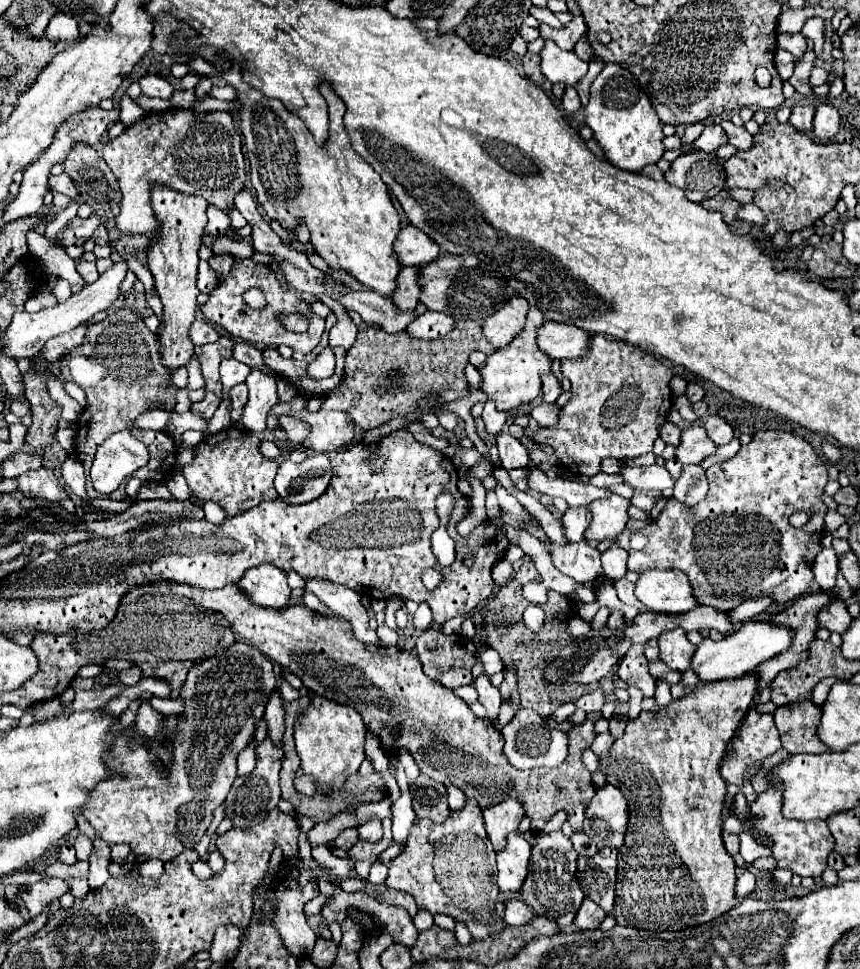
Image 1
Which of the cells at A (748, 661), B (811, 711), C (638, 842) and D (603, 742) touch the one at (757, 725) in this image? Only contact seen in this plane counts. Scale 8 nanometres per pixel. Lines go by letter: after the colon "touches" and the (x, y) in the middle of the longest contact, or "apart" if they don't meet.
A: apart
B: touches (777, 730)
C: touches (720, 770)
D: apart

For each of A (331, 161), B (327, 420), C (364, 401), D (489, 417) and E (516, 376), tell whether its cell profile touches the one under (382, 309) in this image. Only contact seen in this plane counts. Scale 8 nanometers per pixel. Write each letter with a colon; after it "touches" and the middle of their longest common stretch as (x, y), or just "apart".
A: touches (380, 294)
B: apart
C: touches (385, 330)
D: apart
E: apart

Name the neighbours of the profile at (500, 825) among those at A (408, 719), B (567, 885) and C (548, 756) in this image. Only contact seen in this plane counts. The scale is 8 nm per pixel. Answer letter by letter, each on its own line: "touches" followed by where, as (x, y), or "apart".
A: touches (507, 799)
B: apart
C: apart

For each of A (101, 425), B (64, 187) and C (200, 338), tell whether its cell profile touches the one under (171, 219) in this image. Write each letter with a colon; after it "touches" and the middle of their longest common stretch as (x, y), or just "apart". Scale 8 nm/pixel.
A: touches (161, 354)
B: apart
C: touches (189, 334)

